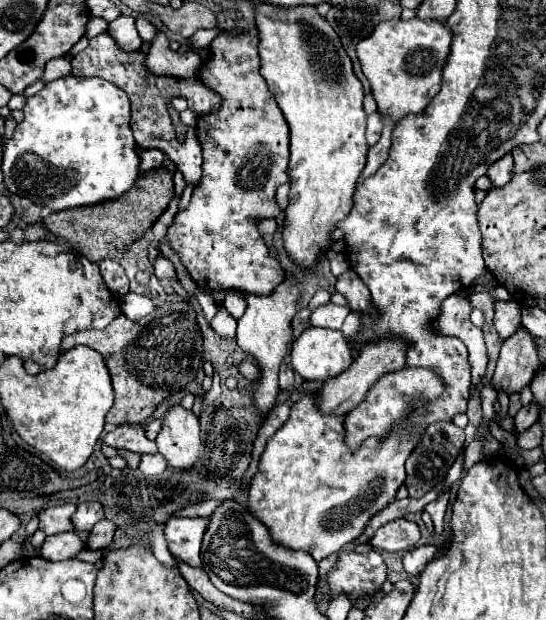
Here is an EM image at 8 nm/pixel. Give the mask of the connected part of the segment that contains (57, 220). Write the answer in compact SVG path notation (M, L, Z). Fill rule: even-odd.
M158 167L154 171L142 173L138 177L138 183L134 183L134 187L126 195L122 195L122 199L112 199L94 207L56 211L44 217L44 225L52 235L66 239L88 261L98 263L106 257L120 259L120 255L124 253L124 247L132 245L154 225L154 221L168 207L172 197L174 197L172 171L168 171L166 167Z

